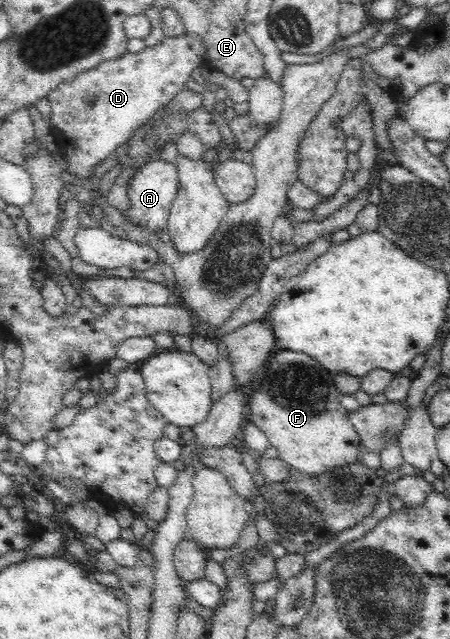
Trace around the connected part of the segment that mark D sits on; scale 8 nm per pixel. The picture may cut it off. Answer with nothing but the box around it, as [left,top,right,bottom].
[46,34,206,179]

